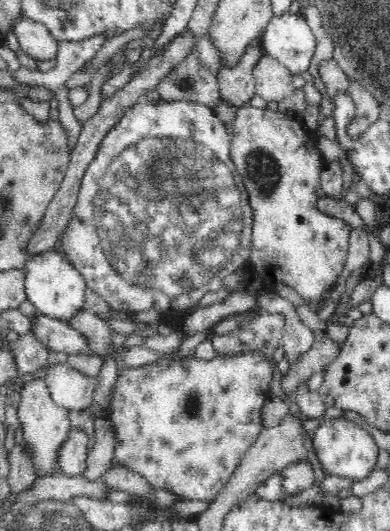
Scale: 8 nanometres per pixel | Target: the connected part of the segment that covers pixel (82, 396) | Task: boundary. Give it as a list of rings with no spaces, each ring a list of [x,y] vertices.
[[[67,361],[48,366],[44,383],[49,388],[52,400],[60,406],[86,409],[93,403],[96,379],[83,375]]]

